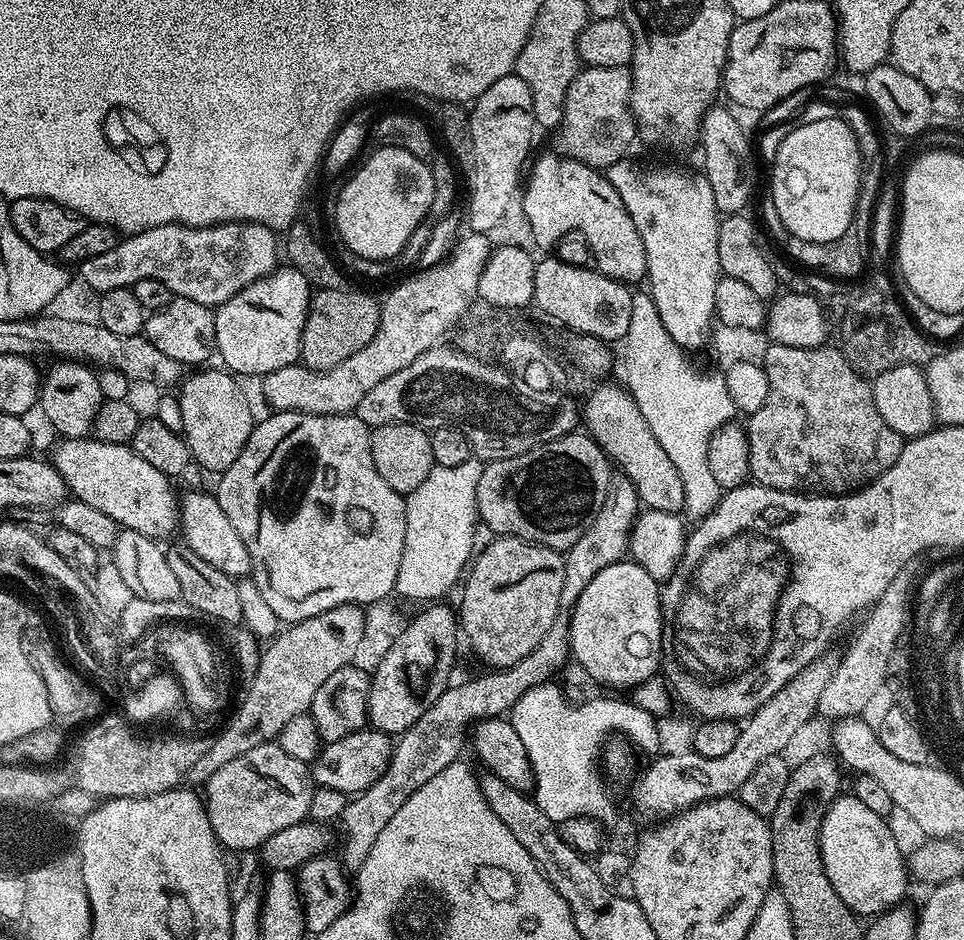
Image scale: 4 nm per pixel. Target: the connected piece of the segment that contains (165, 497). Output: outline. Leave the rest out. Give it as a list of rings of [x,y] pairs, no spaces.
[[[64,438],[59,443],[60,445],[53,450],[52,456],[50,455],[50,463],[56,467],[58,474],[62,474],[69,493],[75,499],[87,502],[89,506],[95,506],[96,509],[106,513],[109,518],[114,518],[114,522],[121,528],[138,530],[138,534],[161,538],[160,536],[168,536],[172,531],[174,533],[177,531],[180,522],[180,505],[178,492],[172,489],[173,481],[166,474],[162,474],[162,470],[150,466],[150,462],[138,458],[138,454],[131,446],[111,444],[95,438],[79,440]]]

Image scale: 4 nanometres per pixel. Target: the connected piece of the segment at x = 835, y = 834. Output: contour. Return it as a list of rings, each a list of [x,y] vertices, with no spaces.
[[[851,794],[837,796],[824,815],[820,853],[826,878],[830,878],[830,886],[834,886],[838,898],[842,898],[850,911],[860,918],[879,916],[887,908],[896,907],[908,892],[910,872],[906,867],[906,856],[900,853],[888,822]]]

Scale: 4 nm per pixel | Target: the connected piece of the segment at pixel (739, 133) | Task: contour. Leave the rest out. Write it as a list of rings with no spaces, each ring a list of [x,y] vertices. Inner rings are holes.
[[[731,107],[709,108],[700,124],[699,143],[704,143],[704,166],[702,173],[709,180],[714,192],[714,202],[720,214],[740,214],[745,211],[752,187],[756,184],[756,164],[754,148],[748,145],[748,136],[742,125],[736,121],[737,113]],[[752,156],[753,160],[752,161]],[[756,163],[756,164],[755,164]]]

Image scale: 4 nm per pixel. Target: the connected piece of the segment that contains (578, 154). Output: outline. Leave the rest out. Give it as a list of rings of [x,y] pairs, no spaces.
[[[610,66],[581,67],[570,84],[564,103],[564,117],[555,129],[555,151],[569,160],[577,160],[597,170],[607,170],[629,155],[638,137],[638,125],[632,114],[632,73],[628,68]]]

